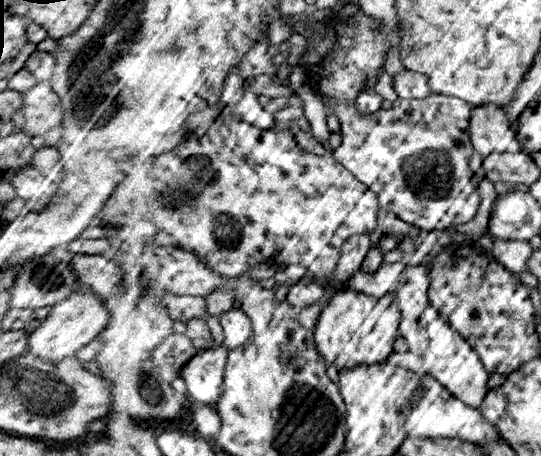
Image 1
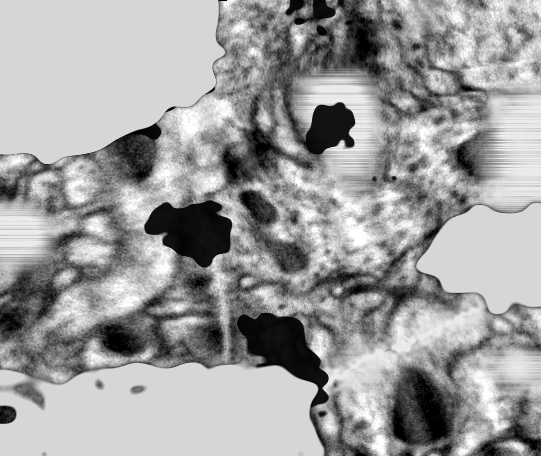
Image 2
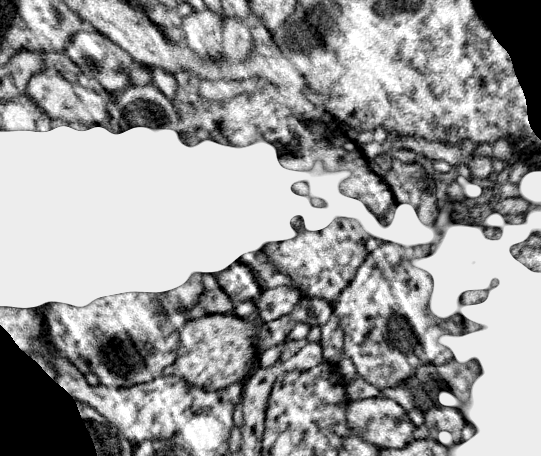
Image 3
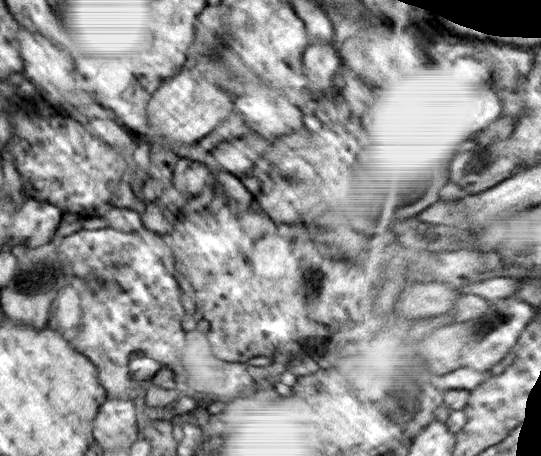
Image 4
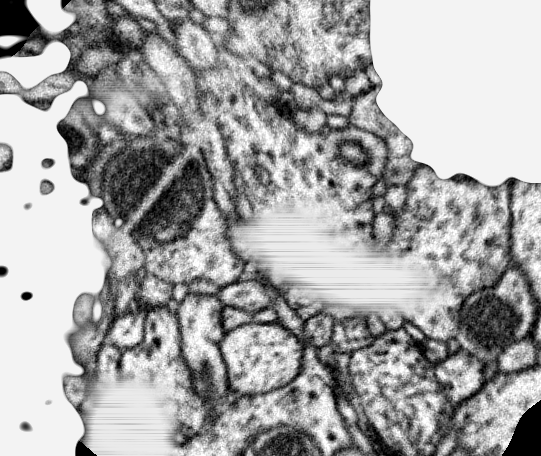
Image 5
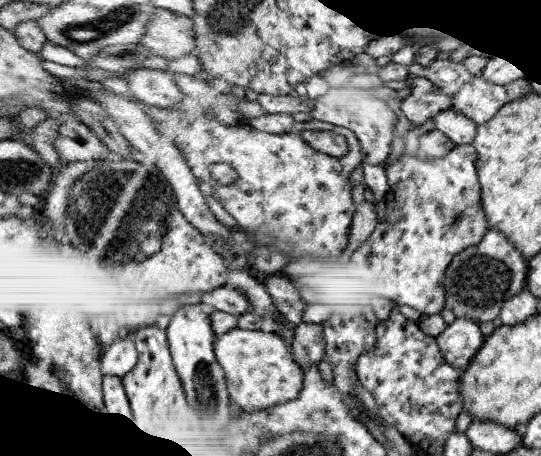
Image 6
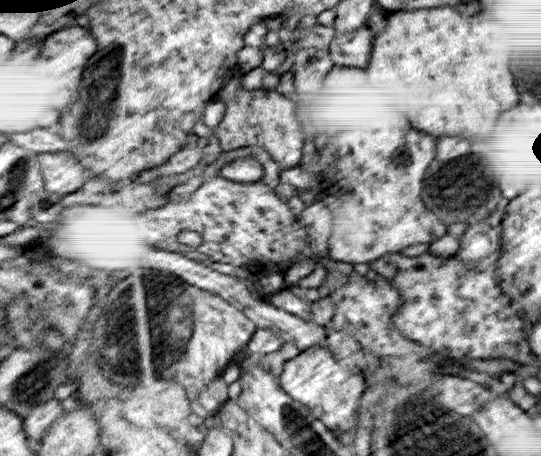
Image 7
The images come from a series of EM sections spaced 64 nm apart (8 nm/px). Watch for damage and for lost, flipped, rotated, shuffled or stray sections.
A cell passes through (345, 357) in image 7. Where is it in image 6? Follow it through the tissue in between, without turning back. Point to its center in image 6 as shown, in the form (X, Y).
(309, 345)

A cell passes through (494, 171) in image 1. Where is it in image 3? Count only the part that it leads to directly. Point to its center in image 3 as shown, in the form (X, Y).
(443, 425)

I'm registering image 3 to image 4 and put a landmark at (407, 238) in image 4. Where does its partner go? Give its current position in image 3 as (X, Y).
(193, 95)

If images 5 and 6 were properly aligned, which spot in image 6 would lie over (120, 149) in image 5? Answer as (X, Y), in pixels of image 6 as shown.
(80, 173)

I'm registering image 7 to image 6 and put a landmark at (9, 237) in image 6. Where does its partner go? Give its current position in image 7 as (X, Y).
(67, 427)

